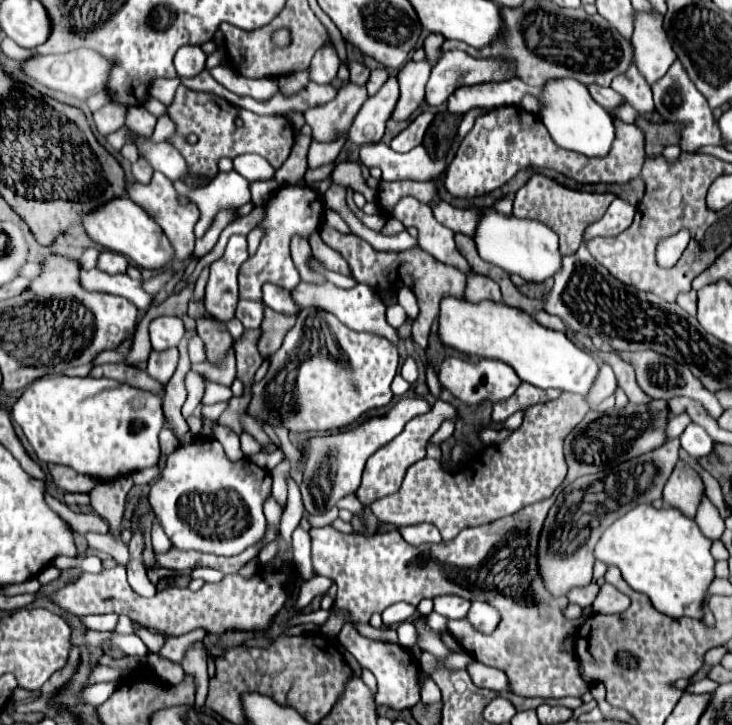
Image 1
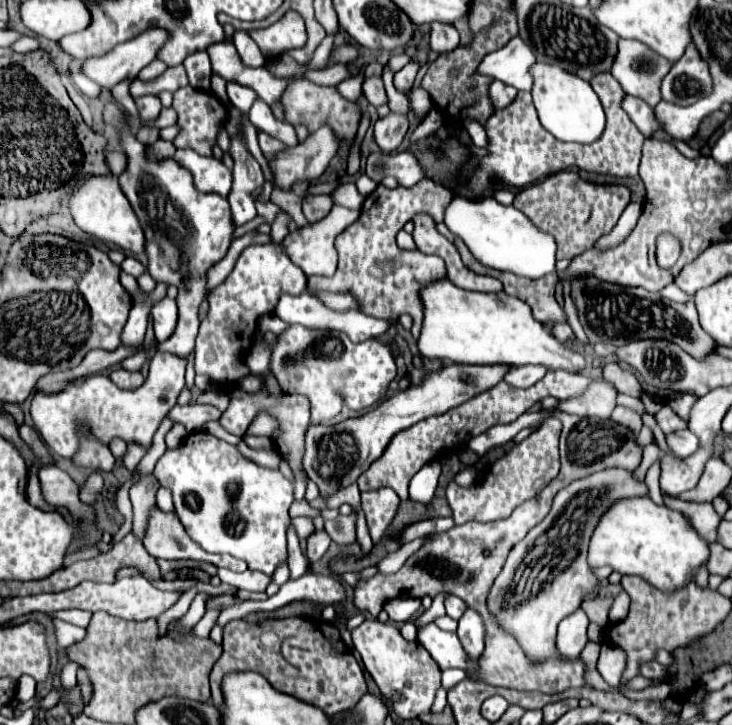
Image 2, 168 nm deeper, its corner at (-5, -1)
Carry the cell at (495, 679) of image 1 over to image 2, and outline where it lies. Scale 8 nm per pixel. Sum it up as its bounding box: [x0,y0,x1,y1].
[418,624,478,672]

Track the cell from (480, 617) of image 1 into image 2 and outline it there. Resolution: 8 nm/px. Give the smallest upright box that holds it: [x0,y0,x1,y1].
[458,610,484,660]

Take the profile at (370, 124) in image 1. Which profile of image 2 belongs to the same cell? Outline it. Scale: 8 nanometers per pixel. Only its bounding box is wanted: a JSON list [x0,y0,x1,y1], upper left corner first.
[394,62,420,92]

